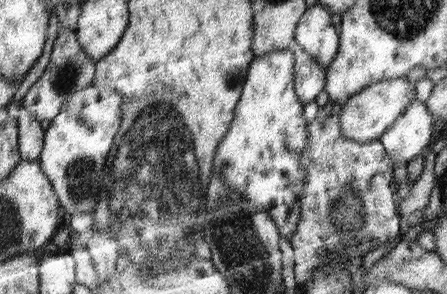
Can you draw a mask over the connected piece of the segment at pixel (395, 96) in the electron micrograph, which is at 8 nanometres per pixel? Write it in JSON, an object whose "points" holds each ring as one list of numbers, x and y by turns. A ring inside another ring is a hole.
{"points":[[406,77,373,83,342,107,340,115,343,134,358,143,379,140,397,123,398,119,406,114,406,110,410,108,410,102,416,99,416,84,410,83]]}

